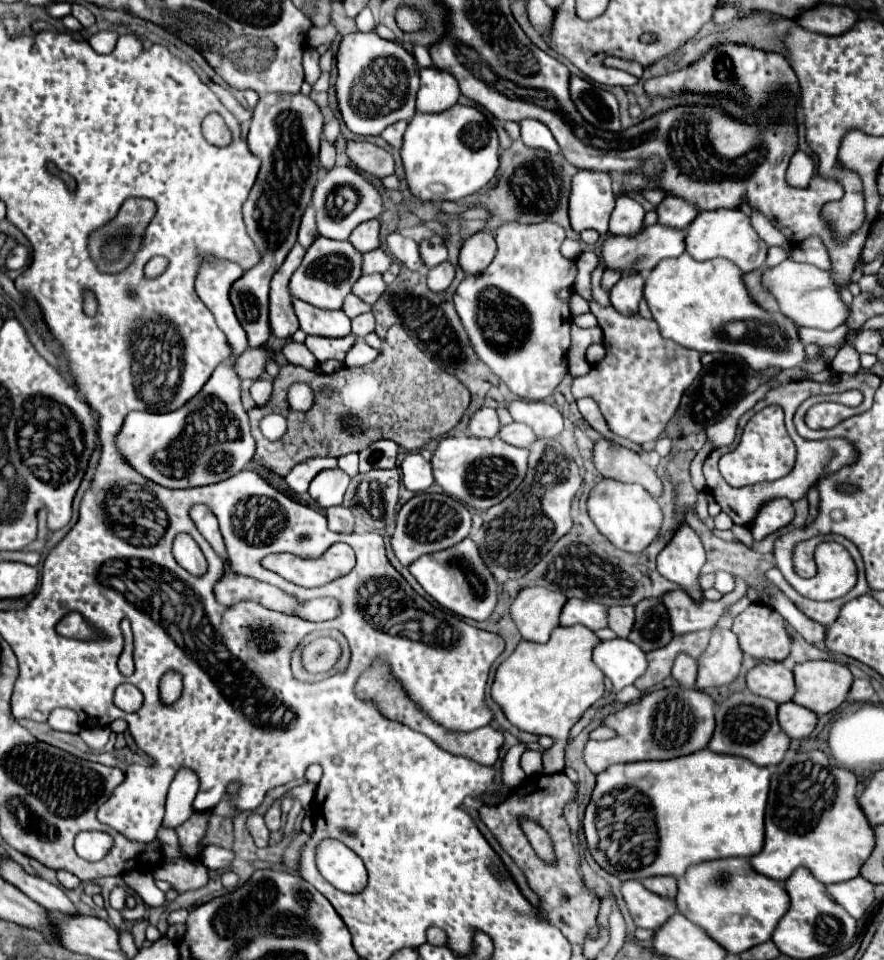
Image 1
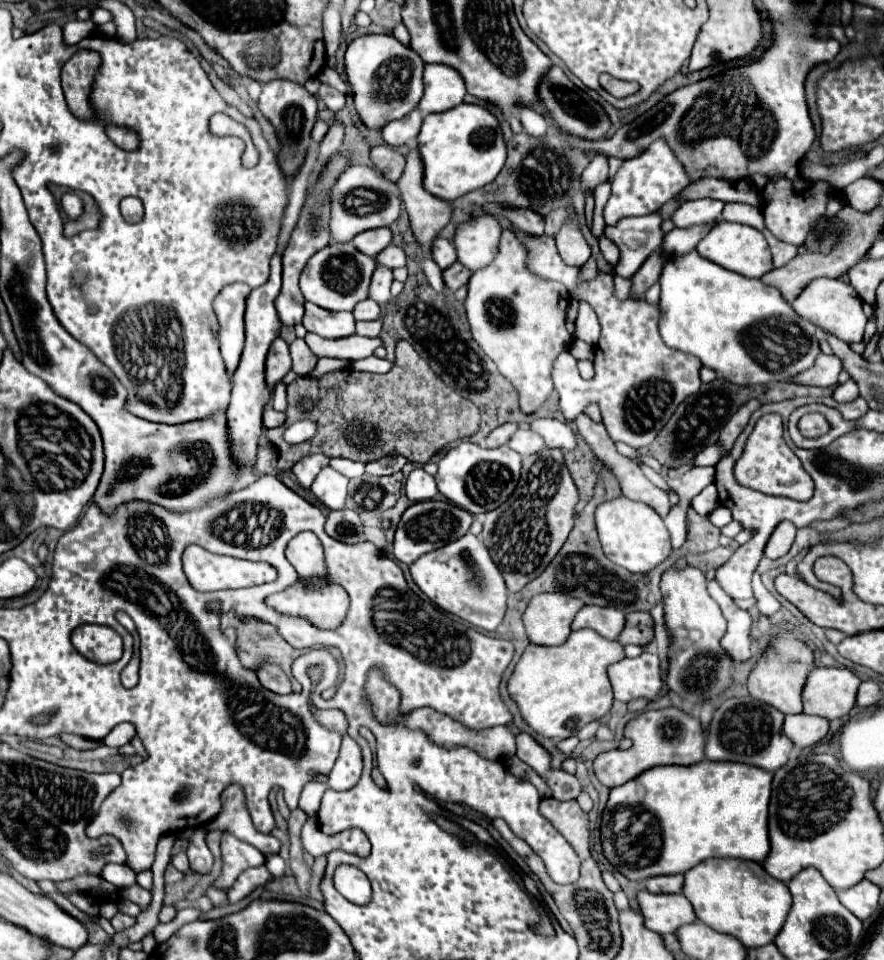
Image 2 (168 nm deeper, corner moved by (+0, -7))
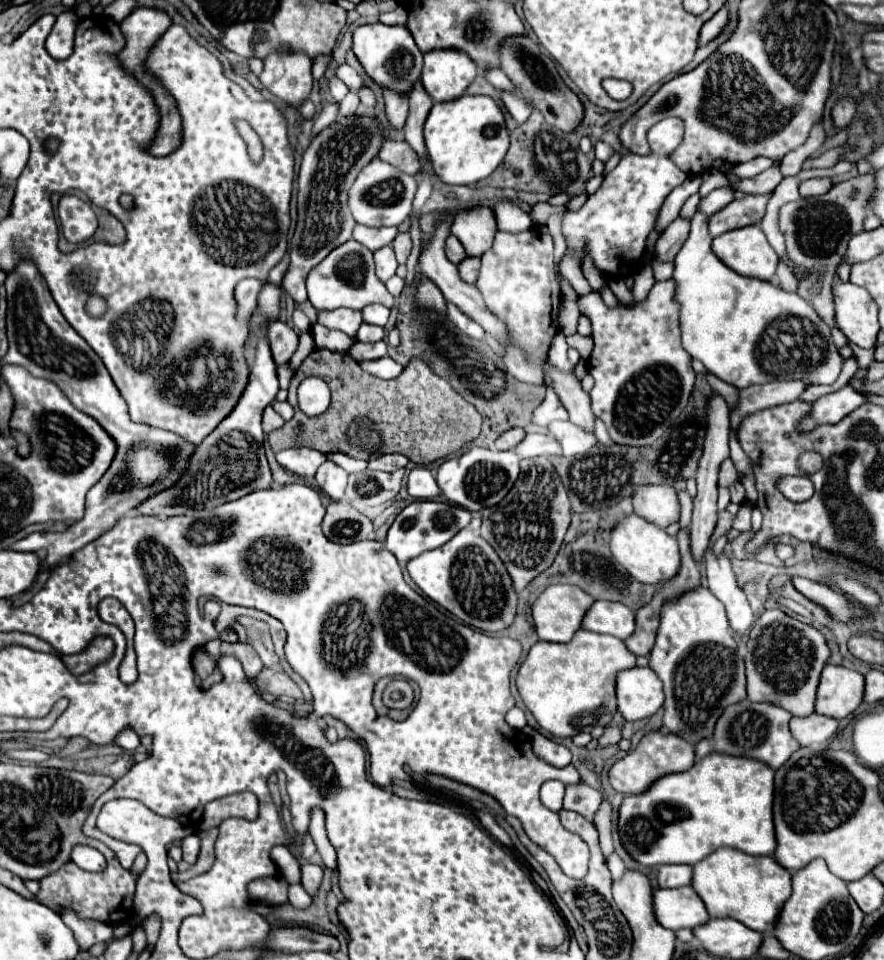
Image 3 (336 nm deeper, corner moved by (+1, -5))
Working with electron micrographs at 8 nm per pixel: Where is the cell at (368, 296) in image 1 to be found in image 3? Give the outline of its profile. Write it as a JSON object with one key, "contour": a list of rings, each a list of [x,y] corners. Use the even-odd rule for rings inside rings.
{"contour":[[[384,246],[380,250],[374,252],[374,264],[376,264],[376,276],[386,282],[388,278],[392,278],[396,274],[398,262],[394,258],[394,250],[390,246]]]}

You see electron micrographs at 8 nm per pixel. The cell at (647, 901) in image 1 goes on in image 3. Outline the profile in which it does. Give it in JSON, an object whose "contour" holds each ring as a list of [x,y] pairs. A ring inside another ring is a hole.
{"contour":[[[692,886],[654,890],[654,916],[668,930],[696,928],[708,922],[708,912]]]}

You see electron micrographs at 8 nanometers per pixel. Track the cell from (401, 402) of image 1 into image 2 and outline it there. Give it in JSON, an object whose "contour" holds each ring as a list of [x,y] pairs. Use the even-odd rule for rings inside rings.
{"contour":[[[401,340],[395,356],[395,366],[387,374],[367,374],[343,368],[321,378],[295,378],[287,386],[287,422],[279,428],[267,430],[269,442],[277,448],[279,470],[291,470],[297,460],[315,452],[329,458],[349,458],[359,462],[373,462],[389,454],[401,454],[409,462],[427,464],[431,456],[447,444],[477,434],[479,410],[473,402],[453,392],[453,388],[429,368],[409,342]],[[303,398],[313,400],[315,408],[303,412],[299,408]],[[303,418],[317,424],[317,434],[303,444],[287,444],[283,440],[283,430]]]}

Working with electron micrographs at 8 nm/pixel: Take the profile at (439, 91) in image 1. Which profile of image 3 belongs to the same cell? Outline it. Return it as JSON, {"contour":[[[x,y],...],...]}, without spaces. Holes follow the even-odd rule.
{"contour":[[[436,50],[424,54],[422,86],[434,102],[460,98],[476,74],[478,70],[474,62],[458,50]]]}

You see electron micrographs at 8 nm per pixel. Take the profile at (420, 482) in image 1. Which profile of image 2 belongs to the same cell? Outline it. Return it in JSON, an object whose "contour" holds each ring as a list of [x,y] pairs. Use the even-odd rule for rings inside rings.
{"contour":[[[415,468],[407,482],[405,482],[405,494],[409,500],[413,502],[421,502],[421,500],[429,500],[437,494],[437,486],[435,486],[435,478],[431,474],[427,474],[423,468]]]}

